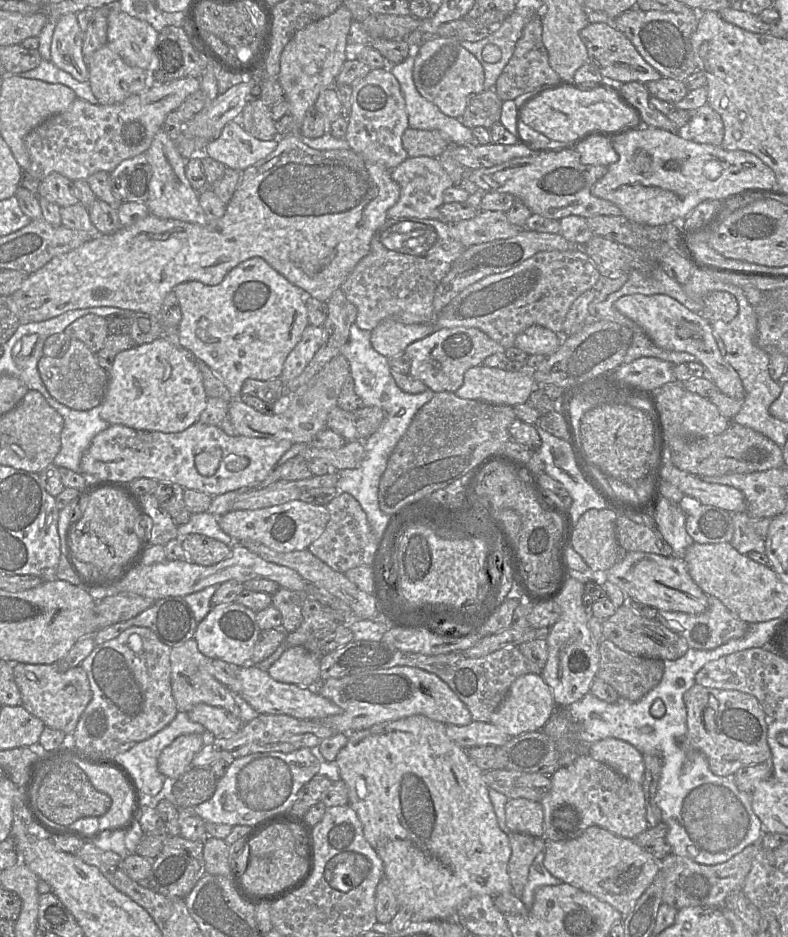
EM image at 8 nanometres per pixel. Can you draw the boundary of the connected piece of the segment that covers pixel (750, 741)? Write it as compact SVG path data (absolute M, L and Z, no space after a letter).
M696 683L684 693L683 700L687 709L687 741L706 757L712 773L732 777L743 767L770 762L771 750L767 743L770 720L754 696Z

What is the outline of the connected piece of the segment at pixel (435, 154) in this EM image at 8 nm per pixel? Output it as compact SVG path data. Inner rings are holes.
M407 128L402 135L402 145L410 158L439 158L450 142L438 130Z

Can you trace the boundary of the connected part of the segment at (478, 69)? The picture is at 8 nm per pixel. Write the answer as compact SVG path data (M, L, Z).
M453 37L427 39L413 50L413 80L420 95L445 115L460 119L470 97L484 90L484 70L477 58Z

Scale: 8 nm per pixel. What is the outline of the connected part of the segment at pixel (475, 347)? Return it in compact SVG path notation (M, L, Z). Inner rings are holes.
M454 327L435 330L427 337L407 346L404 353L411 361L409 375L422 381L434 393L455 393L463 384L465 372L483 364L488 356L504 352L498 342L477 328Z

